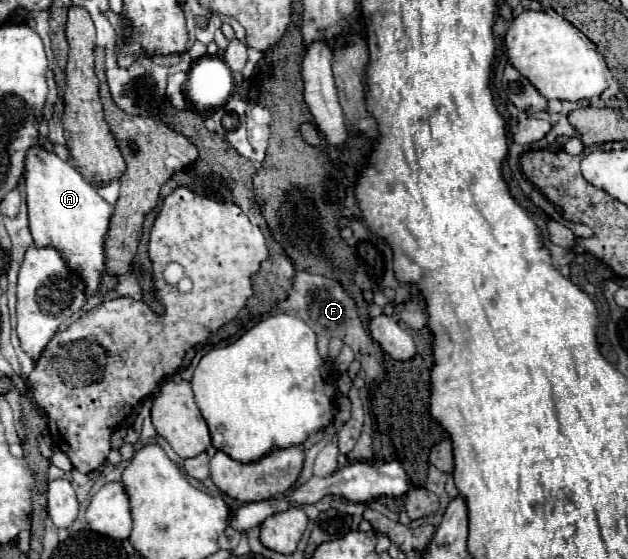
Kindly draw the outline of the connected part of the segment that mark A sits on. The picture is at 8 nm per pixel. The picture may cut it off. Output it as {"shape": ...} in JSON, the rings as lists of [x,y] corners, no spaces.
{"shape":[[[41,145],[29,147],[25,155],[25,193],[29,207],[29,229],[35,245],[59,249],[67,265],[83,275],[87,295],[93,295],[99,287],[103,271],[103,235],[107,233],[113,205],[103,201],[67,161],[59,159],[53,151],[43,149]]]}

